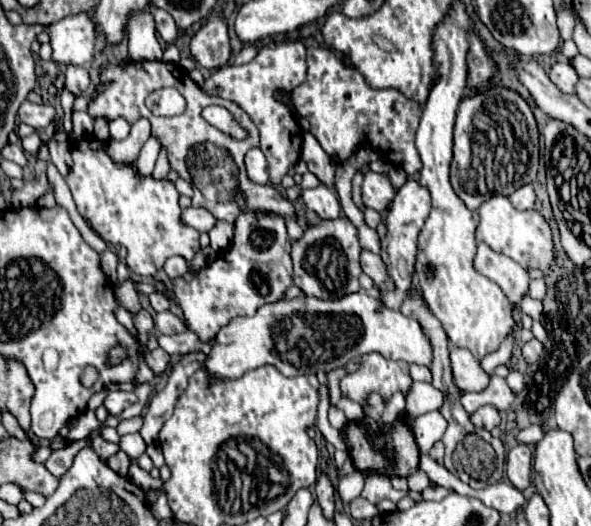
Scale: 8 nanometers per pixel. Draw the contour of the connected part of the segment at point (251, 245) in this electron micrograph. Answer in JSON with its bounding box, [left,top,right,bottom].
[173,211,293,343]

